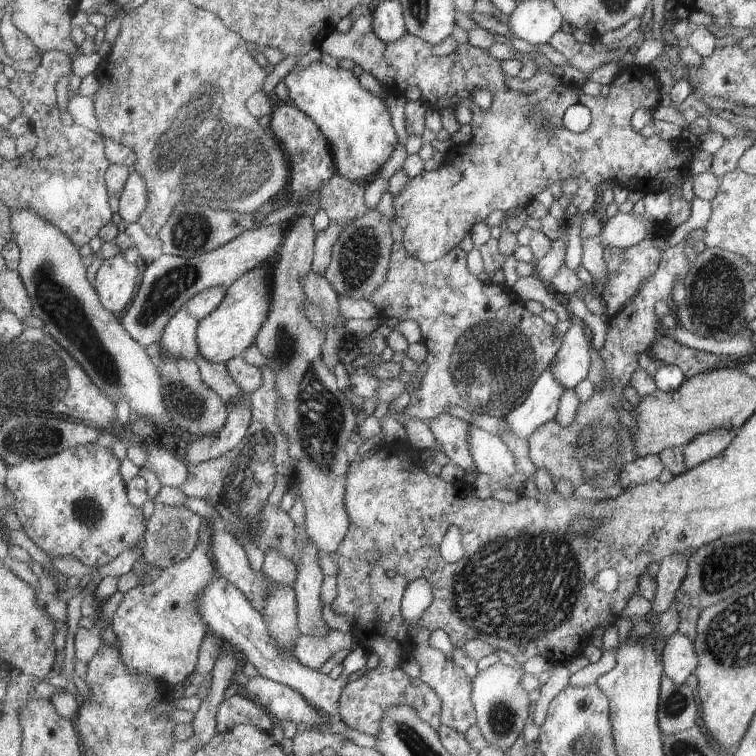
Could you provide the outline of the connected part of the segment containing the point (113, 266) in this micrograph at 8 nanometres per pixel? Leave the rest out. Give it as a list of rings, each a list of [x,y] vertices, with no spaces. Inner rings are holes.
[[[121,252],[120,255],[103,260],[93,286],[100,294],[104,307],[122,318],[134,301],[139,276],[142,276],[139,265],[127,262]]]

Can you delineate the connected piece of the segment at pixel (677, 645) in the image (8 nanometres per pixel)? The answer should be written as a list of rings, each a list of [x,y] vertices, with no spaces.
[[[681,631],[666,640],[662,657],[664,674],[677,684],[687,682],[687,678],[695,673],[699,666],[699,656],[692,638]]]

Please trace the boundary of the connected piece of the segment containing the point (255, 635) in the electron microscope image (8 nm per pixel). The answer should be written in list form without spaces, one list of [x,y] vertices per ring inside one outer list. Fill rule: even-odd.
[[[219,575],[219,578],[202,591],[198,605],[201,616],[211,632],[219,636],[221,640],[229,642],[239,652],[243,652],[245,660],[255,665],[259,676],[294,688],[307,699],[307,702],[312,703],[327,717],[334,721],[339,718],[340,698],[349,684],[349,675],[365,666],[369,658],[368,651],[363,649],[363,646],[358,645],[348,653],[341,663],[343,674],[334,679],[330,674],[323,674],[323,672],[305,666],[291,651],[282,649],[269,630],[268,622],[262,612],[253,606],[250,598],[247,598],[242,590],[239,590],[224,576]]]

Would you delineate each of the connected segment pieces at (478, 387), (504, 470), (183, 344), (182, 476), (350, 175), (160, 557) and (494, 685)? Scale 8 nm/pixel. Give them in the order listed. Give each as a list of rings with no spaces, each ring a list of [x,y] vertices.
[[[395,241],[387,280],[367,300],[376,306],[380,317],[415,319],[421,327],[428,348],[428,368],[420,387],[410,391],[411,401],[404,413],[424,422],[448,413],[453,406],[503,419],[525,402],[536,380],[551,368],[564,341],[555,326],[525,308],[512,286],[481,282],[467,266],[467,252],[459,247],[439,260],[424,263],[409,254],[401,241]]]
[[[470,424],[468,438],[477,470],[491,478],[492,482],[509,482],[519,470],[515,454],[499,436]]]
[[[183,306],[161,334],[159,345],[163,355],[169,355],[174,359],[196,359],[200,354],[198,324],[199,320]]]
[[[156,445],[148,447],[148,461],[145,468],[157,474],[162,486],[179,488],[189,478],[189,464],[185,460],[175,458],[169,450],[158,448]]]
[[[314,61],[308,66],[296,66],[284,78],[294,104],[305,111],[324,132],[330,142],[337,163],[337,173],[355,182],[369,181],[383,168],[391,158],[399,140],[391,122],[389,108],[385,100],[361,86],[358,70],[331,68],[321,61]]]
[[[155,505],[153,514],[146,522],[146,533],[142,555],[148,565],[159,567],[161,570],[183,562],[198,545],[200,528],[203,520],[199,514],[184,507]]]
[[[499,662],[480,671],[473,679],[472,699],[478,716],[479,728],[489,745],[508,751],[521,735],[525,734],[525,727],[531,722],[534,703],[533,694],[529,694],[521,686],[523,667],[509,666]]]

